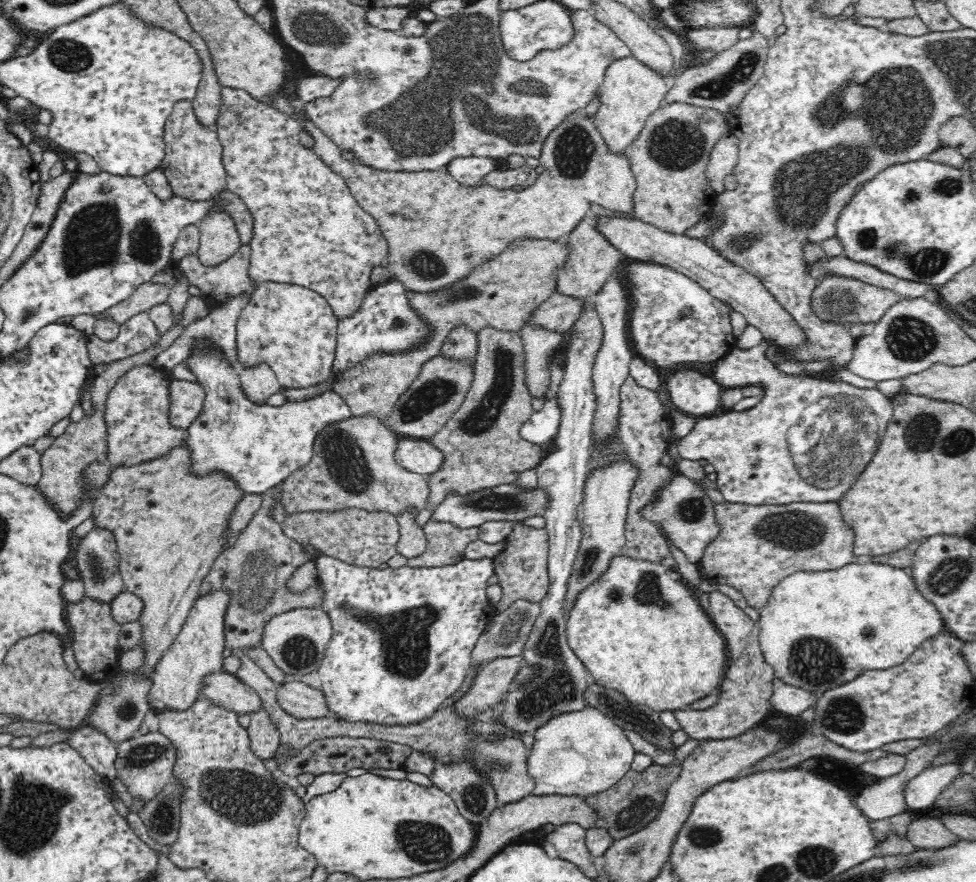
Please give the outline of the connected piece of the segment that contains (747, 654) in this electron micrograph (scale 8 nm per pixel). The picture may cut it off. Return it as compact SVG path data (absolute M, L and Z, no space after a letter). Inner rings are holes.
M720 591L709 593L709 602L708 615L728 648L725 675L717 689L720 700L704 710L684 708L674 711L678 721L682 723L682 729L696 740L730 738L766 720L771 711L771 680L775 676L774 669L764 660L761 653L756 623L742 609L736 607L730 597Z

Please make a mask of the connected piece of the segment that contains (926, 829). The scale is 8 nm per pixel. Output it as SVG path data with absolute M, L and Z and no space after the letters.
M916 816L906 829L905 836L915 848L935 849L955 843L959 837L939 819L931 816Z

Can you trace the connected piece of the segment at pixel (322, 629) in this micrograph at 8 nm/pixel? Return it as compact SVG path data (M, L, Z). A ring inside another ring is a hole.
M321 607L296 608L271 618L265 626L260 645L272 657L276 666L296 678L318 670L331 639L332 623Z

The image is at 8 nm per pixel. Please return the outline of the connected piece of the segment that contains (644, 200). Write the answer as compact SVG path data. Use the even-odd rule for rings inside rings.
M681 102L668 103L655 110L646 120L640 136L626 150L630 168L635 178L634 216L664 232L684 235L688 228L710 216L715 206L717 192L707 180L706 165L716 141L729 133L728 114L711 108L700 108Z

